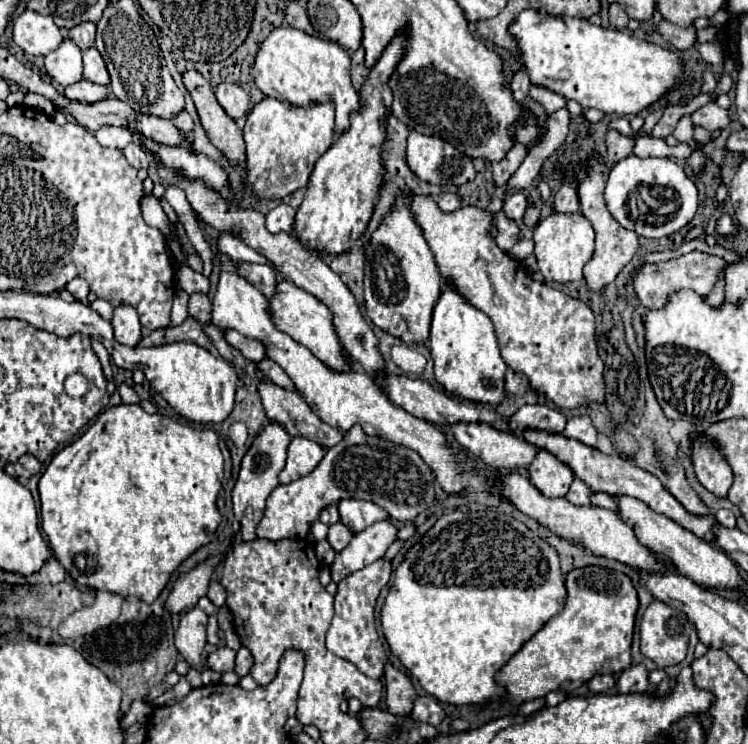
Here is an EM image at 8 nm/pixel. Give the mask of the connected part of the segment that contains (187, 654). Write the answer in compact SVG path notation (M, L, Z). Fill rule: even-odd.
M194 607L180 619L180 627L176 631L176 649L178 653L198 671L204 671L202 651L207 644L206 625L208 616L202 609Z

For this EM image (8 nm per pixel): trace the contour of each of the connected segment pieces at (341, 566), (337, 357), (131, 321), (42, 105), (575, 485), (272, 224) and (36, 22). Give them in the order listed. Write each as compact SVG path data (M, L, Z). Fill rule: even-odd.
M378 521L354 535L350 545L336 555L336 561L330 567L332 581L338 583L338 579L346 577L350 571L358 571L384 557L386 549L396 541L396 533L398 527L392 521Z
M282 279L276 283L276 293L268 299L268 311L276 329L288 333L294 341L302 343L304 347L310 347L310 351L314 351L314 355L318 355L318 359L322 359L324 363L330 363L334 371L350 371L350 365L342 353L342 343L338 341L338 335L334 331L330 311L314 295Z
M122 305L122 307L114 309L112 327L114 327L116 341L122 345L136 347L142 339L142 325L138 321L138 313L130 305Z
M26 93L24 103L26 103L26 107L36 109L36 111L42 111L44 115L52 115L54 109L56 109L50 99L46 99L46 97L42 97L42 95L36 95L36 93Z
M574 479L572 481L572 485L570 485L570 491L566 493L566 499L572 503L572 505L586 505L586 507L590 507L592 503L590 503L590 497L592 497L592 489L582 481L582 479Z
M280 203L266 215L266 229L268 231L286 231L292 233L292 221L294 221L294 209L288 203Z
M26 9L14 19L14 43L24 49L26 55L48 55L60 47L64 33L50 15L40 15Z

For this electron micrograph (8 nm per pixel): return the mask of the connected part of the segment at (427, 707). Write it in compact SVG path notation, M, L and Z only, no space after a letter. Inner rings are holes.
M420 695L414 701L414 709L412 709L412 717L418 721L426 721L432 725L438 725L442 721L442 709L438 705L438 701L434 701L434 697L430 695Z

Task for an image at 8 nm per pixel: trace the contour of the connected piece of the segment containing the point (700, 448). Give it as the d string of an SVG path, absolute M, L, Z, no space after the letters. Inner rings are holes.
M698 435L692 443L692 465L698 481L718 497L726 497L732 487L732 467L708 435Z

